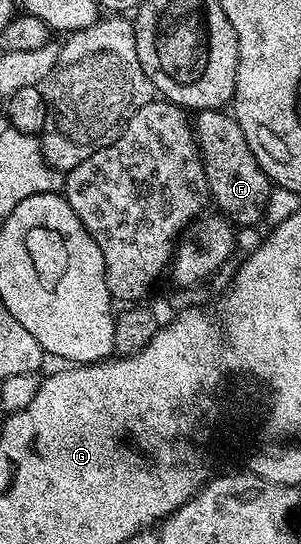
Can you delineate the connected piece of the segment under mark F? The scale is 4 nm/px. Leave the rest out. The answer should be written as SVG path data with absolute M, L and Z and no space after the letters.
M206 108L195 116L195 135L201 149L201 159L205 166L205 178L209 182L212 199L222 213L234 225L257 224L266 219L266 208L271 191L271 181L259 166L239 122L225 110Z

